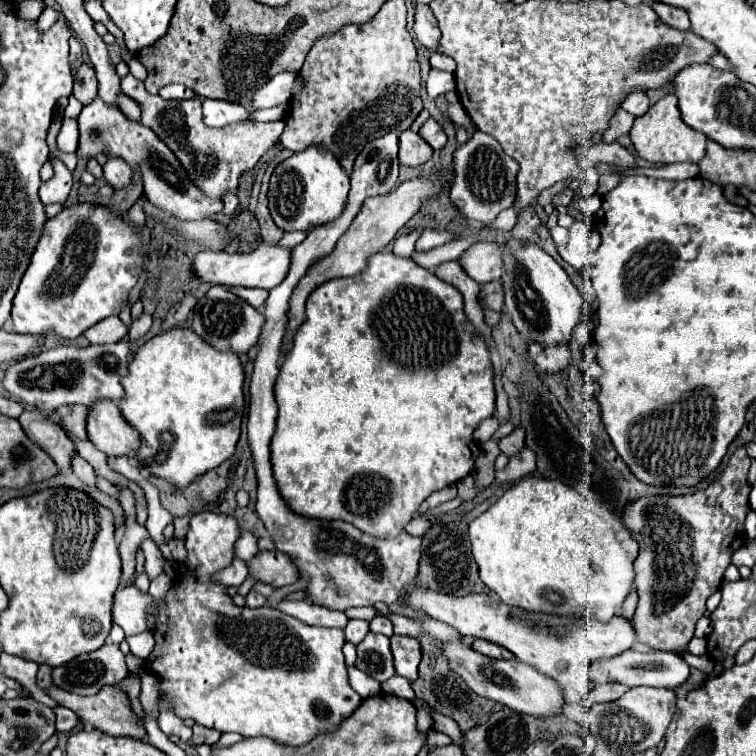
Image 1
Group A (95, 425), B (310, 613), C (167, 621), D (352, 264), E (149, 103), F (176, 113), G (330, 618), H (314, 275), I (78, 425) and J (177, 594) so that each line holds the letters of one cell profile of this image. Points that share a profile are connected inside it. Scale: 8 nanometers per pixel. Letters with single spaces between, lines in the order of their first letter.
A
B G
C J
D H
E F
I

